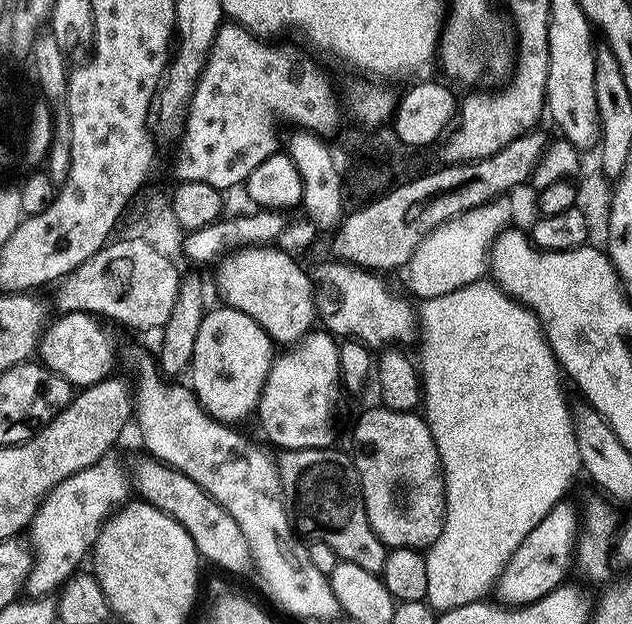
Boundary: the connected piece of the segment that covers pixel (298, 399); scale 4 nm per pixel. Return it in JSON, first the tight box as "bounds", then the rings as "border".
{"bounds":[258,330,342,452],"border":[[[316,330],[304,337],[299,344],[279,357],[272,367],[269,380],[261,396],[258,419],[268,435],[269,445],[277,444],[284,452],[301,452],[315,448],[331,448],[336,441],[336,411],[340,408],[342,393],[342,362],[337,337],[324,330]]]}

